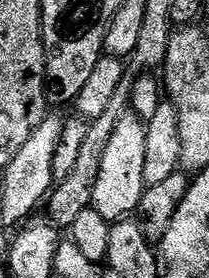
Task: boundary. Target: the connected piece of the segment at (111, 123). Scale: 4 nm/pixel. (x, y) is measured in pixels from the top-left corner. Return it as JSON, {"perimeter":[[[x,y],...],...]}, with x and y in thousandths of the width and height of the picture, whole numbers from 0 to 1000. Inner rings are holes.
{"perimeter":[[[589,277],[579,302],[560,302],[560,331],[541,331],[541,360],[483,417],[431,428],[407,475],[407,504],[368,547],[368,576],[349,590],[349,619],[311,633],[311,647],[268,655],[234,709],[215,727],[215,755],[249,799],[287,820],[335,820],[349,791],[368,791],[383,763],[440,752],[445,676],[464,676],[464,629],[483,619],[483,572],[502,561],[502,529],[541,489],[541,460],[560,460],[560,432],[612,406],[627,374],[627,299],[622,277]]]}

